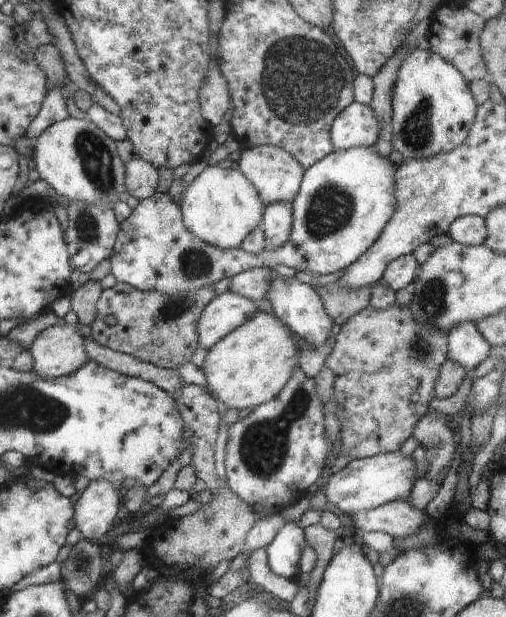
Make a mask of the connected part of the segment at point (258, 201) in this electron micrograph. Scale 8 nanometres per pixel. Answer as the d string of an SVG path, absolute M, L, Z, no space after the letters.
M208 164L177 200L180 204L184 226L189 232L201 241L221 249L238 249L244 238L260 226L266 208L254 185L235 166L225 169L218 165Z

